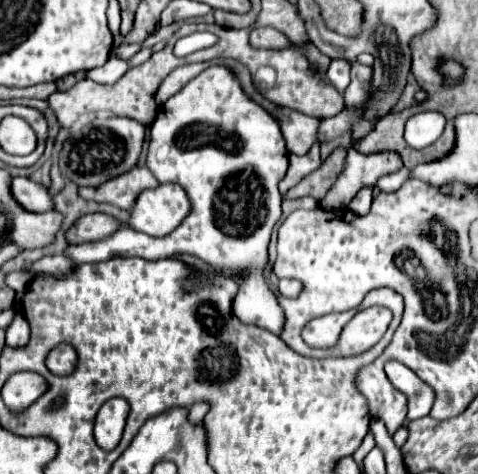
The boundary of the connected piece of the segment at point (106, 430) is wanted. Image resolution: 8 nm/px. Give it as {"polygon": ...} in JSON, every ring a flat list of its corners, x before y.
{"polygon":[[122,397,110,399,102,405,102,409,98,411,98,417,96,417,96,427,94,427,94,437,100,447,118,445,124,425,126,425,128,411,130,411,130,405]]}

